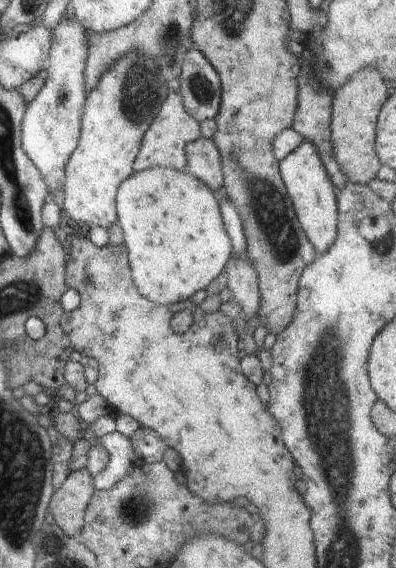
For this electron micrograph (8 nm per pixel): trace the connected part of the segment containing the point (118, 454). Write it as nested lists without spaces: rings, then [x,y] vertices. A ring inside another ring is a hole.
[[[117,431],[100,437],[100,440],[109,453],[109,464],[93,477],[93,484],[97,490],[107,490],[121,482],[139,458],[135,456],[132,441]]]

